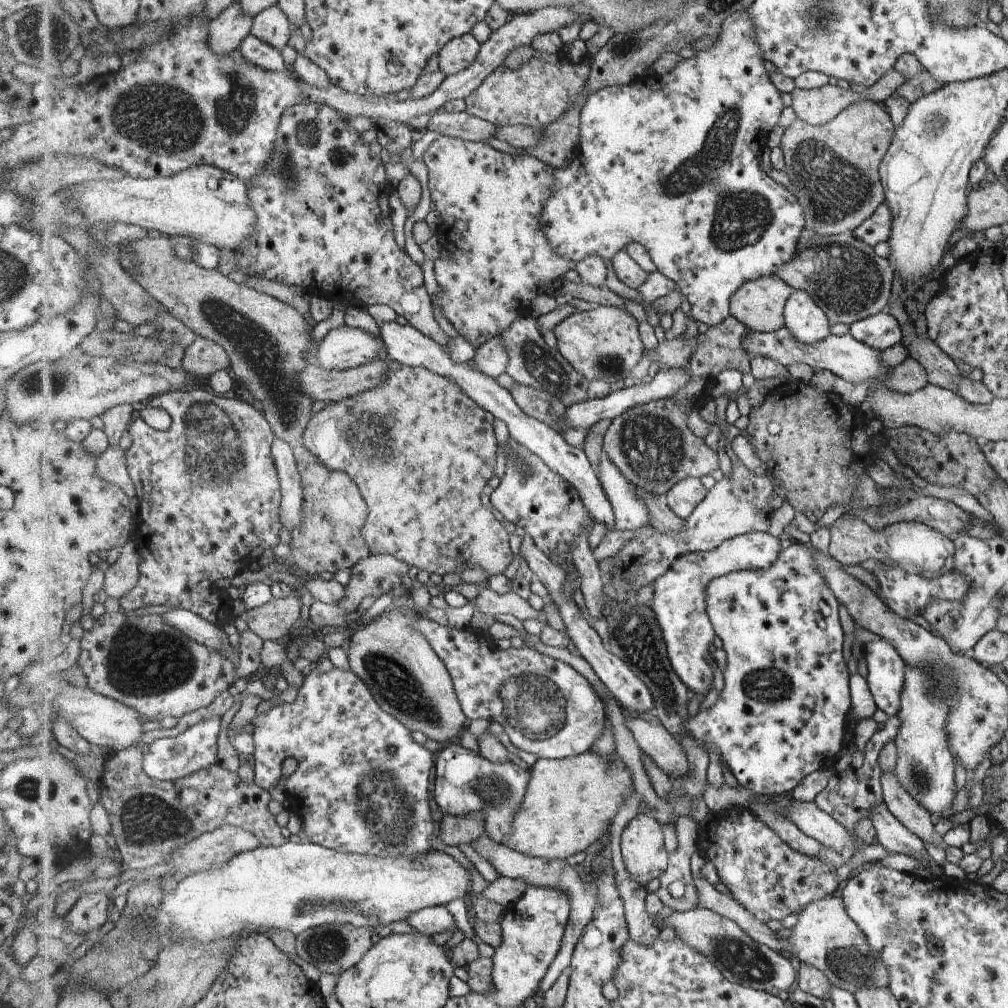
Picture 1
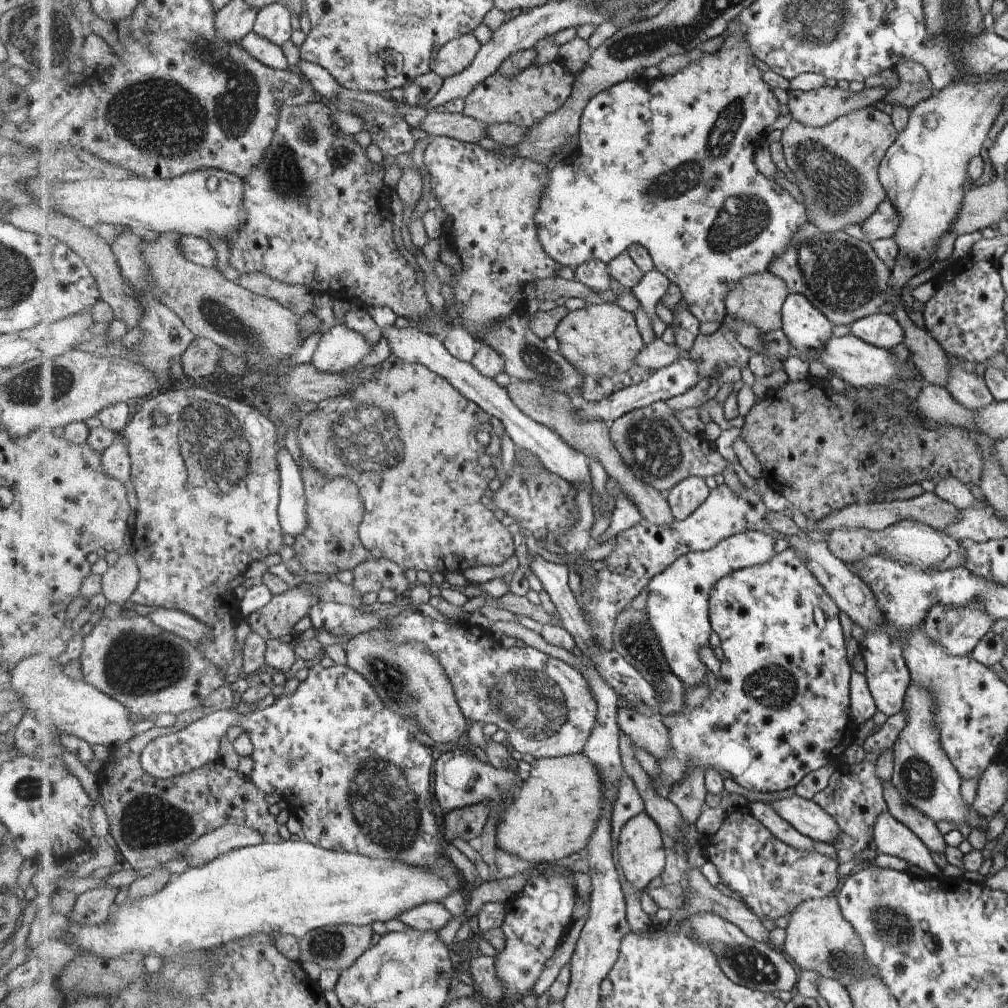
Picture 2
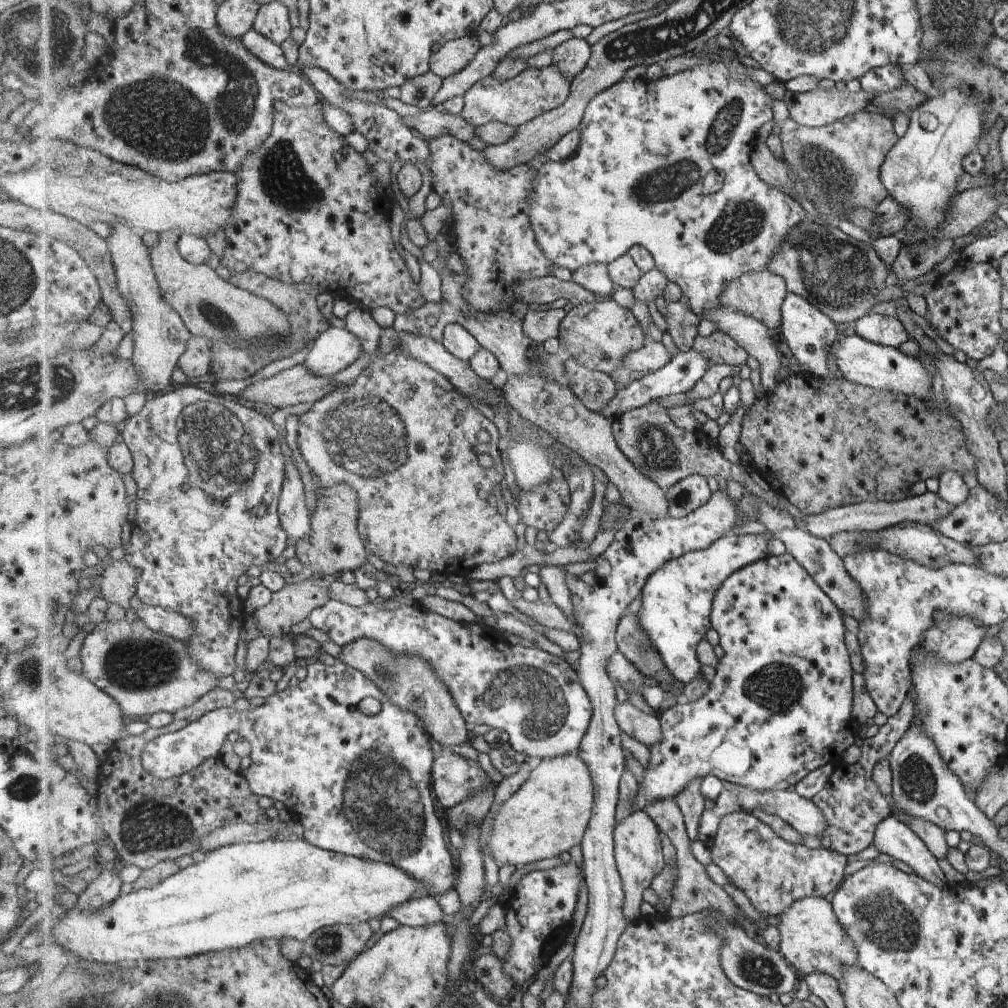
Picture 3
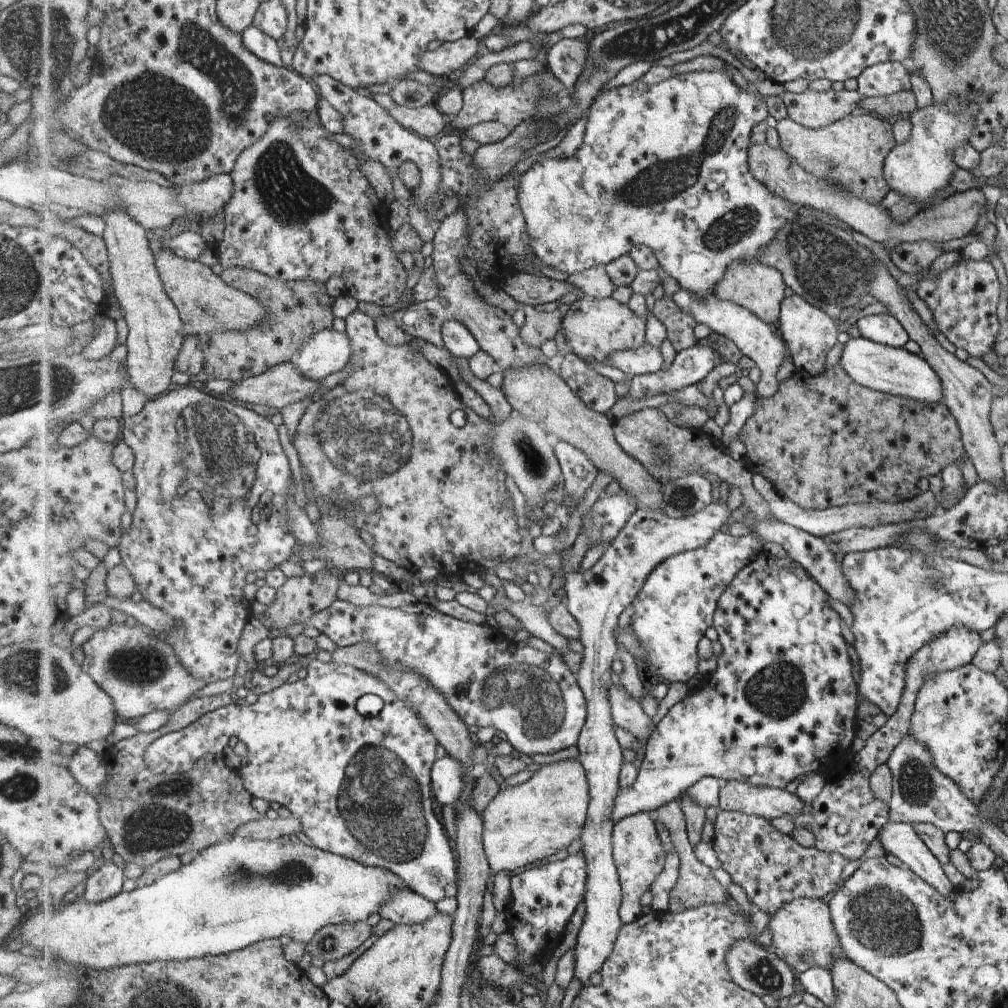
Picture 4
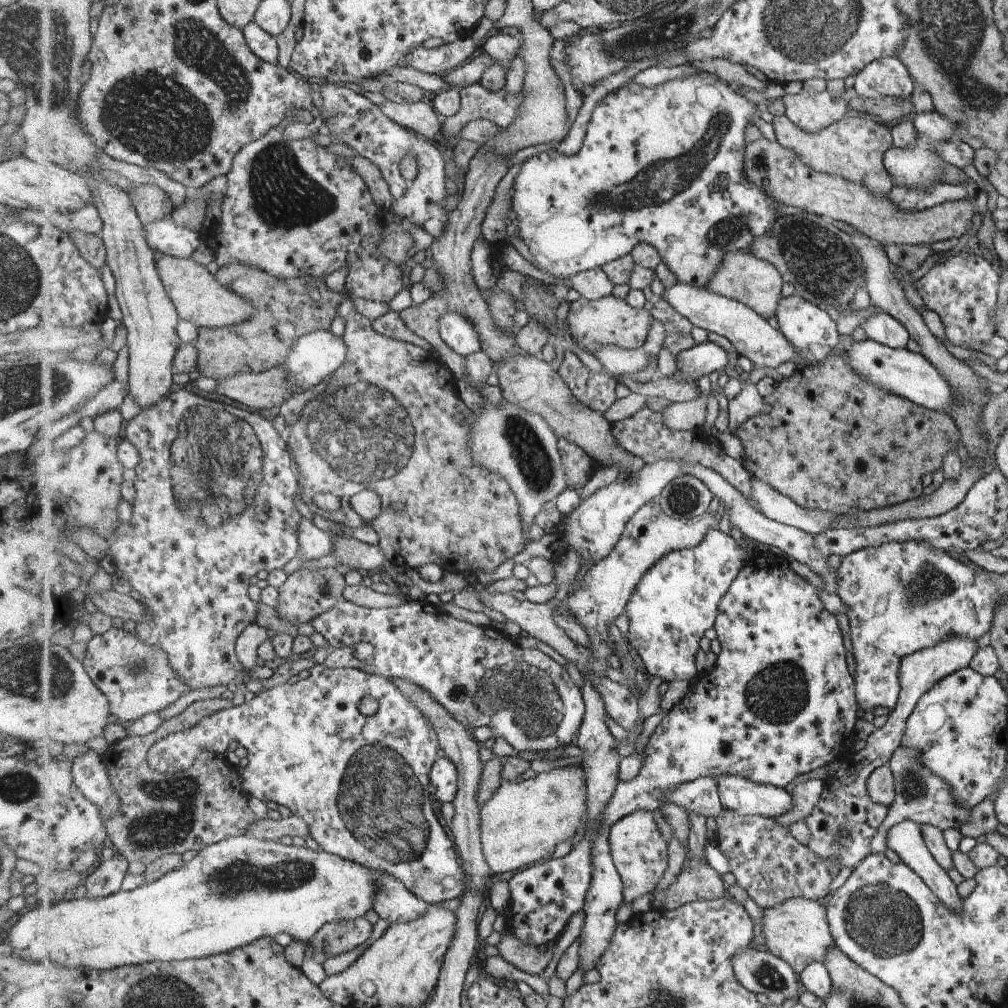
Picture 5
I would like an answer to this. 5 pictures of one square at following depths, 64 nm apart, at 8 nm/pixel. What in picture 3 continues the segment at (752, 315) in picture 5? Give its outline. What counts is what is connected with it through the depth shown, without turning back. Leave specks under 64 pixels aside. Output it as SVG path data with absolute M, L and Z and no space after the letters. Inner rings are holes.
M724 306L721 309L705 312L706 314L701 318L715 323L717 330L728 332L750 356L759 362L766 391L773 392L780 380L779 368L785 360L777 348L778 340L773 338L773 332L768 326L744 312L734 311Z

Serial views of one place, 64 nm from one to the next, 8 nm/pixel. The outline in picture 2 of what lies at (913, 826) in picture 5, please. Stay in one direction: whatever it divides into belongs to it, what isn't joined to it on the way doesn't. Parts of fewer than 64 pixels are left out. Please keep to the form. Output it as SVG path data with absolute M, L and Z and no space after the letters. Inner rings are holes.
M888 811L879 816L873 826L873 840L880 857L891 855L906 860L910 865L923 869L928 876L941 877L929 848L908 826L895 820Z

